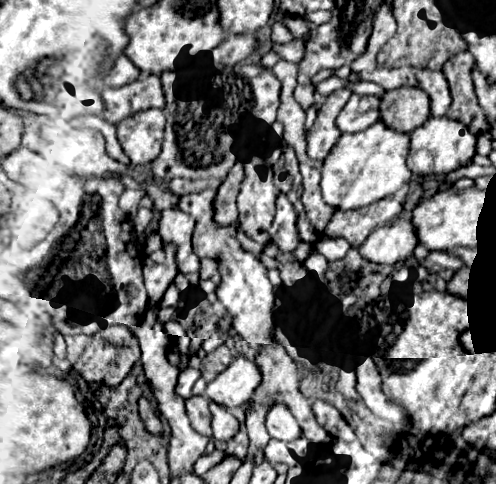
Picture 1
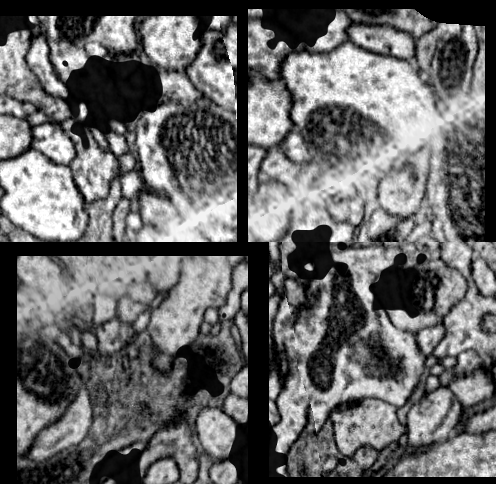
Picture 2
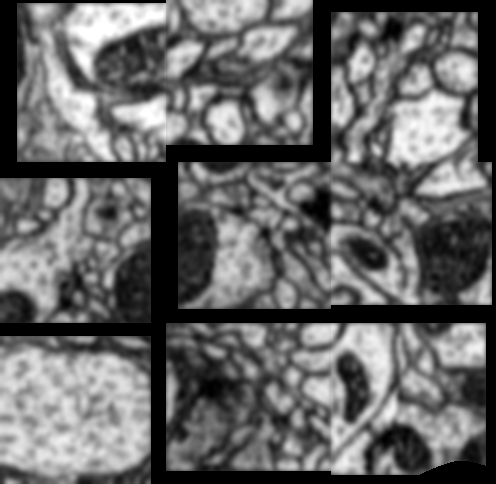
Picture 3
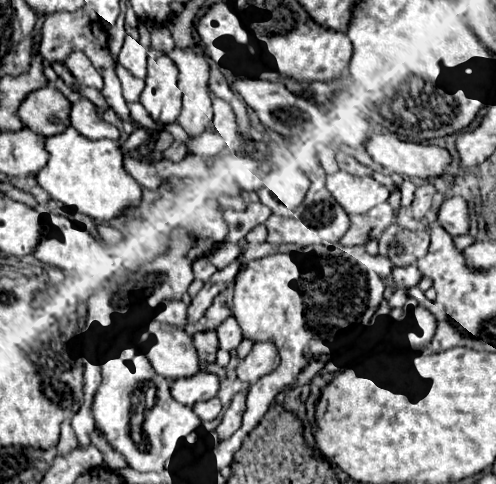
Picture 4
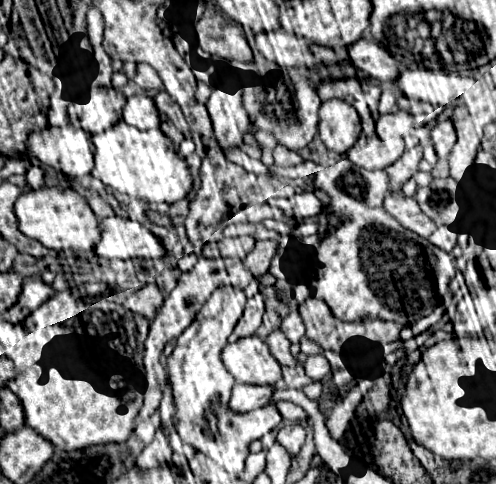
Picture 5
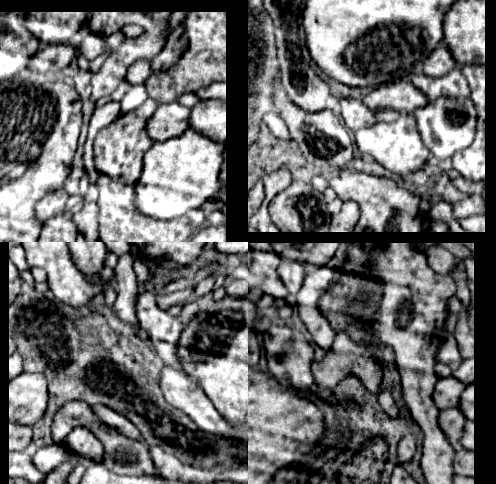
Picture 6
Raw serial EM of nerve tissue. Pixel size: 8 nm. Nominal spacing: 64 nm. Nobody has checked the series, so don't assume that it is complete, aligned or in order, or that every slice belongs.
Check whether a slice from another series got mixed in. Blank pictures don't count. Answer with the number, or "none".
none

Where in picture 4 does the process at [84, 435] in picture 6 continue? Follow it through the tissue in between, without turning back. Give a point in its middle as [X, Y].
[204, 386]

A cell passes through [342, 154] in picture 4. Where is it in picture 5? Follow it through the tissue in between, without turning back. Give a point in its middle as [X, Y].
[412, 108]

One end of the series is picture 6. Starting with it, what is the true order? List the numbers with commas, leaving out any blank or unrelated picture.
6, 2, 1, 5, 3, 4

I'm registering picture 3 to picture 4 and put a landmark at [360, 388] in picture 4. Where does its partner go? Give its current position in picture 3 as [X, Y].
[129, 382]

